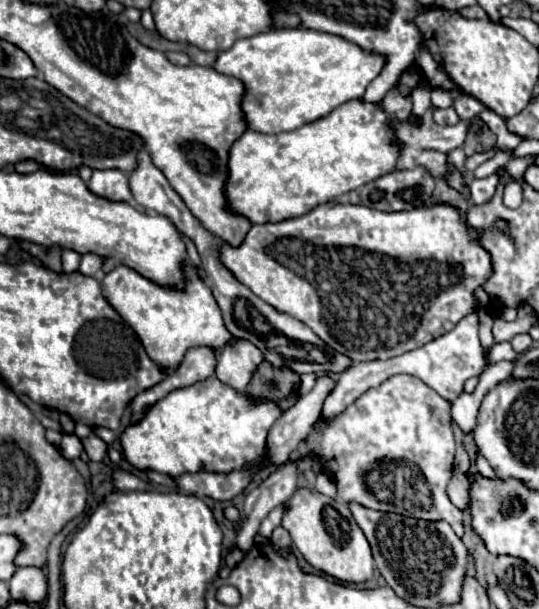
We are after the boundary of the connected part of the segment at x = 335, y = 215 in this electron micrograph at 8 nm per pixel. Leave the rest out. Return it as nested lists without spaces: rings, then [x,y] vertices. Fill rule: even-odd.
[[[329,201],[325,205],[315,207],[313,211],[305,213],[305,215],[301,215],[301,217],[285,219],[285,221],[279,221],[279,223],[251,225],[251,229],[247,231],[247,235],[245,235],[245,239],[239,247],[233,247],[233,245],[225,243],[223,239],[219,239],[219,259],[233,273],[233,277],[237,277],[245,287],[249,287],[259,299],[265,299],[265,303],[269,303],[277,311],[287,313],[287,315],[295,317],[297,321],[305,323],[333,351],[343,353],[353,361],[371,361],[371,359],[397,357],[397,355],[403,355],[403,353],[413,351],[417,347],[423,347],[425,343],[449,333],[465,315],[471,315],[473,311],[477,311],[479,301],[475,297],[475,291],[485,285],[485,279],[489,279],[489,275],[493,275],[491,255],[489,255],[489,251],[485,251],[485,247],[481,247],[481,243],[477,243],[477,239],[481,239],[481,235],[477,235],[477,231],[473,231],[473,227],[469,227],[469,223],[465,223],[465,215],[461,215],[461,211],[453,205],[449,205],[449,203],[435,203],[431,207],[417,207],[417,211],[385,213],[385,211],[369,209],[365,205]],[[347,247],[357,249],[357,253],[339,253]],[[325,279],[327,279],[329,291],[327,291],[327,297],[321,299],[319,283],[325,281]]]

